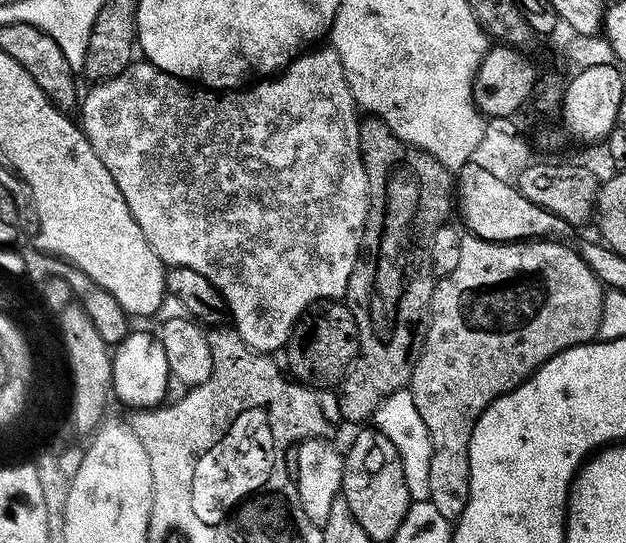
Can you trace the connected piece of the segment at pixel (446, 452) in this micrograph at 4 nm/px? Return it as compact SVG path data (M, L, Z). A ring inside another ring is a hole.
M471 234L461 235L462 255L458 258L458 266L449 276L439 277L435 281L433 298L430 311L430 319L427 321L428 330L425 334L423 348L420 349L416 363L413 366L410 391L414 398L414 406L418 406L418 414L422 422L426 422L426 430L432 439L432 453L430 454L430 494L428 500L441 512L442 518L449 522L459 520L460 515L466 510L466 502L470 494L470 438L474 426L482 413L490 407L499 396L506 395L519 384L524 383L529 376L536 373L550 358L554 358L559 352L565 352L567 348L573 348L579 344L587 344L597 339L602 322L602 306L606 288L595 276L594 269L585 262L581 253L571 243L561 242L553 238L516 240L512 243L500 243L498 241L484 240Z

